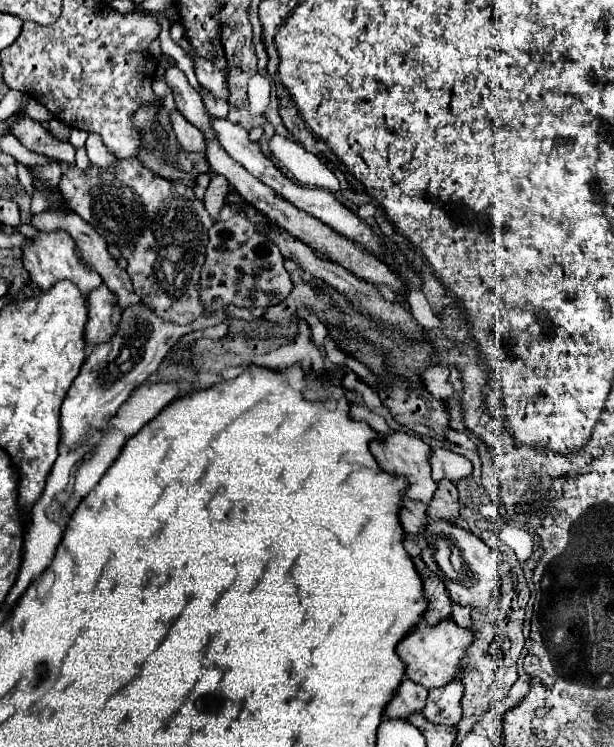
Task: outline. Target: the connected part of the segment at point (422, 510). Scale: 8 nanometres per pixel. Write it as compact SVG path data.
M412 500L412 508L402 504L398 514L400 514L400 522L406 534L416 534L426 524L426 504L420 500Z

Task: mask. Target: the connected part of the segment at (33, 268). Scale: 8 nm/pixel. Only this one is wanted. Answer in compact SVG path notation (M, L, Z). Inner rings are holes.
M40 232L38 238L32 238L32 244L24 248L24 268L30 272L32 282L42 292L50 290L60 280L70 280L70 282L74 282L80 288L82 296L88 298L94 288L102 286L102 278L96 272L92 272L90 268L86 268L76 258L76 254L74 254L74 242L70 240L70 236L66 236L62 232L50 232L50 234Z

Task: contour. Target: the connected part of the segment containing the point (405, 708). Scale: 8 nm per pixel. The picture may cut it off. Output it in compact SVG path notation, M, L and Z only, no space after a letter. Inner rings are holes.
M402 678L398 690L394 692L392 700L386 706L386 716L388 718L408 718L408 714L422 710L426 702L428 690L408 678Z

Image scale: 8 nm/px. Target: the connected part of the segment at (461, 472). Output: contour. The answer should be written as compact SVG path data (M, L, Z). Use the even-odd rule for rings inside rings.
M432 448L430 466L432 466L432 478L436 482L440 482L442 478L456 482L472 472L472 462L448 448Z

